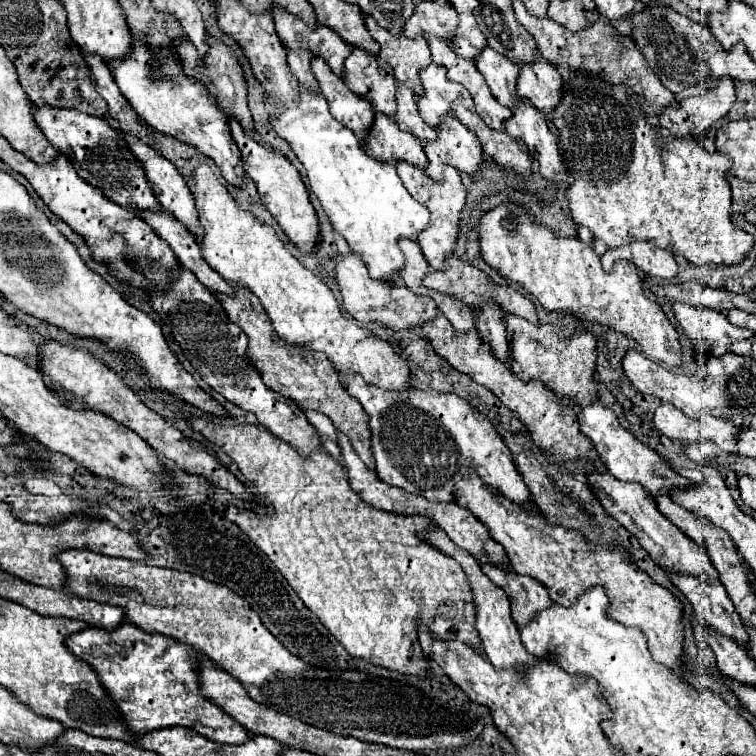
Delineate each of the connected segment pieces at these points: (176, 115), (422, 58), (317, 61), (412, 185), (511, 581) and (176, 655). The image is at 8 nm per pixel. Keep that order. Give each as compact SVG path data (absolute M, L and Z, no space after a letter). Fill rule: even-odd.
M134 41L128 59L108 63L108 67L122 95L130 101L136 113L142 115L142 121L148 127L196 147L202 155L210 157L220 167L222 177L230 185L242 187L246 173L240 149L230 135L230 123L226 115L218 111L202 83L184 75L180 59L172 49L158 49L152 53L142 41Z
M364 15L370 35L380 43L378 63L390 67L396 81L406 85L414 95L422 95L424 87L418 73L432 63L426 39L396 39L388 29L380 27L370 15Z
M320 57L312 59L312 71L320 83L320 91L326 97L334 119L338 119L342 125L350 127L350 131L354 131L354 135L358 135L360 143L366 145L366 127L370 127L370 123L374 123L372 105L366 99L354 95L346 87L346 83L342 83L342 79L338 75L334 75Z
M400 161L400 163L396 163L396 169L398 169L398 175L400 175L404 187L408 189L408 193L416 201L420 201L424 207L428 207L428 211L432 215L430 227L418 235L418 243L420 243L420 249L422 249L424 257L428 259L430 267L432 269L442 269L446 257L454 255L454 247L456 247L456 241L458 241L460 215L462 215L462 209L466 205L466 189L462 185L462 179L460 179L458 171L450 165L444 169L444 181L442 183L436 183L424 171L420 171L418 167L414 167L410 163Z
M480 563L480 567L494 581L494 585L504 589L504 593L510 597L512 619L518 627L522 627L522 623L528 623L534 617L534 611L544 611L546 607L554 605L554 601L548 597L546 587L536 579L508 573L502 567L490 567L486 563Z
M122 621L114 631L86 627L70 635L66 647L96 671L130 733L144 735L152 729L178 725L190 727L202 737L218 743L232 745L250 739L250 733L242 725L200 695L196 653L192 647L158 633L146 633L128 621Z

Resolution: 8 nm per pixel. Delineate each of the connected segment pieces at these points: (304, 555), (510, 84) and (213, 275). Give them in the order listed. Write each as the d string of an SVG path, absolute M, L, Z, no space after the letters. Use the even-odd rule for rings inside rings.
M190 417L190 421L194 429L200 429L206 439L220 445L232 457L232 461L238 463L242 475L258 487L258 497L266 507L262 515L228 507L226 519L236 523L252 539L252 543L256 543L256 547L268 555L268 559L278 567L290 587L294 587L306 607L318 615L322 625L342 643L350 657L358 657L372 665L400 671L404 675L428 675L428 659L418 643L420 623L428 627L432 639L458 639L468 647L482 647L474 627L474 597L466 573L458 561L418 539L418 531L422 531L422 527L438 527L432 519L374 511L374 507L364 503L362 497L352 491L342 465L326 451L302 459L294 447L262 427L250 423L226 427L212 419L198 417Z
M484 47L484 51L476 57L476 67L484 75L492 95L500 105L510 107L514 99L520 99L516 91L520 67L514 65L510 59L506 59L490 47Z
M136 211L136 215L140 219L144 219L154 231L156 235L160 235L176 253L180 265L184 269L190 269L198 281L208 287L208 291L212 291L214 295L234 295L234 289L230 287L230 283L226 283L208 263L206 259L202 259L202 253L198 251L198 243L194 239L194 235L190 235L186 231L186 227L182 223L178 223L172 215L168 213L154 213L154 211Z

